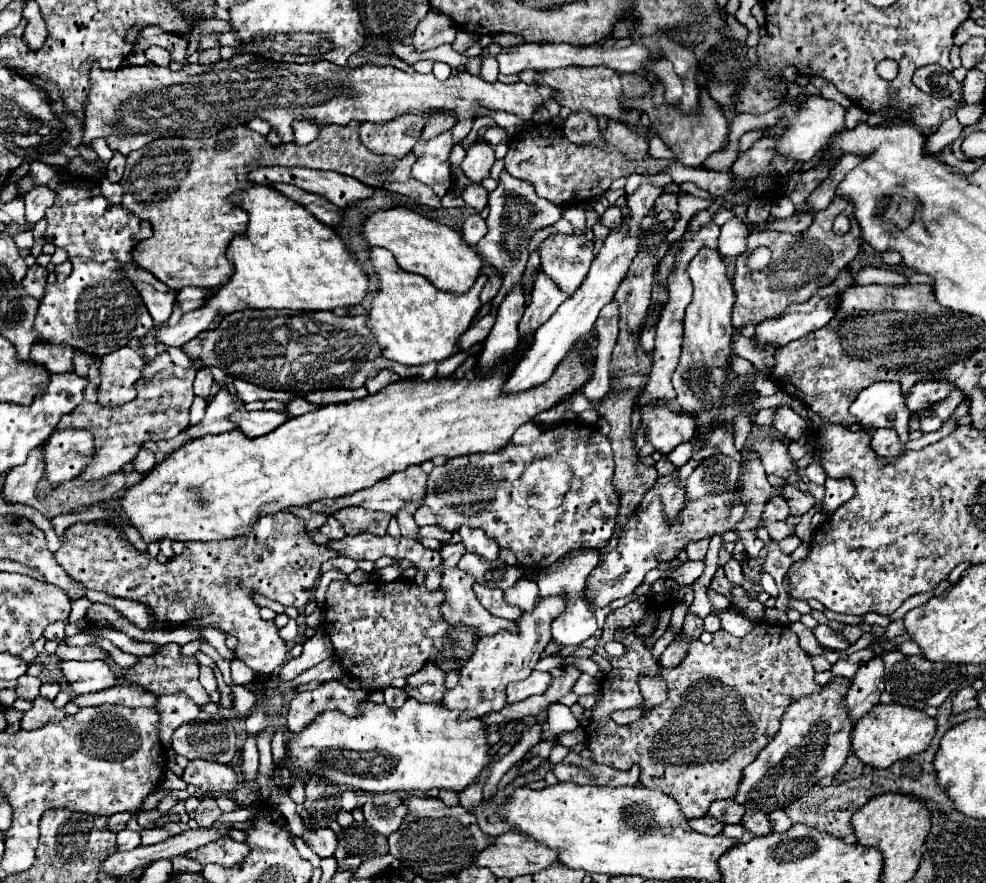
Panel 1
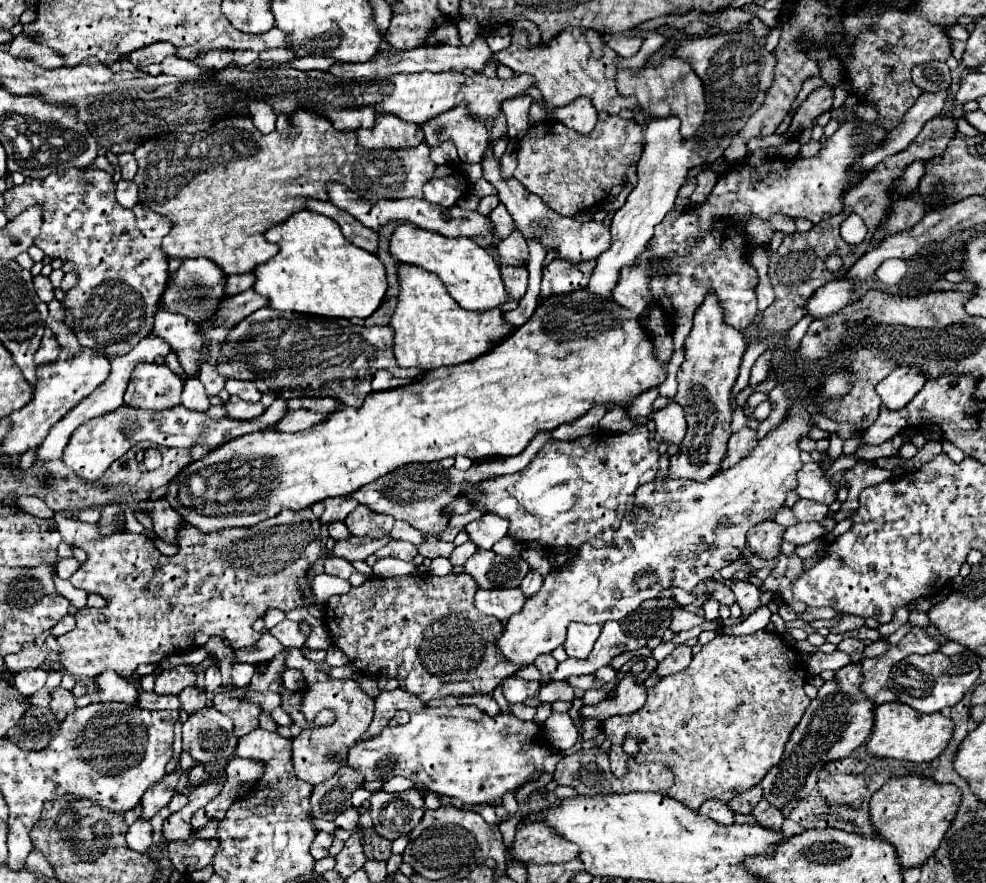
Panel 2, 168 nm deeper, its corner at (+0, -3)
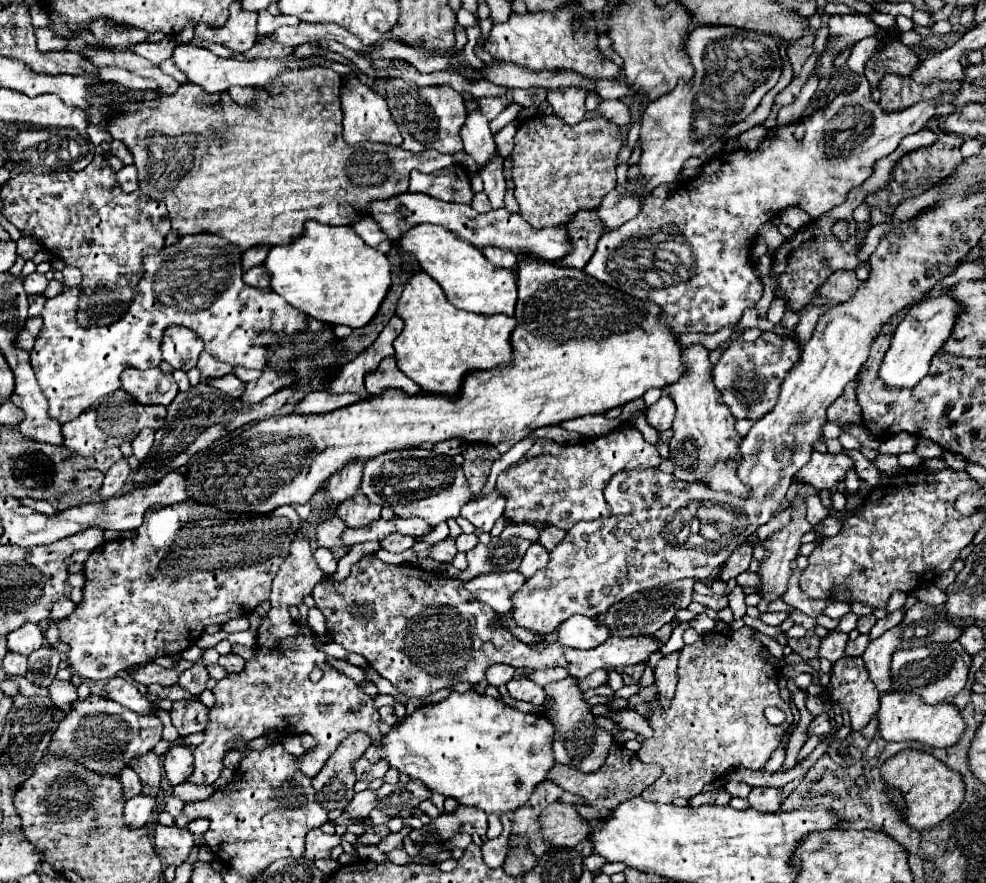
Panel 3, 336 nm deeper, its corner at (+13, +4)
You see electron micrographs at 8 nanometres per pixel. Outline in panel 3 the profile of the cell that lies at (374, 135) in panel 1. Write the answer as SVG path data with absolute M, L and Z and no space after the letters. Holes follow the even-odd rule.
M356 73L344 75L344 87L342 87L342 111L344 111L344 141L348 145L356 145L360 141L382 141L390 145L400 145L402 137L398 133L398 127L388 111L386 101L368 85L364 85Z

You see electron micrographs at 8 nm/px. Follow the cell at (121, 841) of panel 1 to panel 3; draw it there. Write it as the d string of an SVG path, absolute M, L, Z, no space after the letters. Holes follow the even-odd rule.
M134 795L132 799L126 801L126 809L124 809L124 819L128 823L128 827L142 827L146 825L146 821L150 819L152 811L156 807L156 799L150 795Z

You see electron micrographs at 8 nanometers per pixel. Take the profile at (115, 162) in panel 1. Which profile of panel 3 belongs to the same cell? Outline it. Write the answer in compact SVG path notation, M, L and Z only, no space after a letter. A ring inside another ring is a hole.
M112 141L112 155L116 155L116 157L120 157L122 161L124 161L124 165L130 165L130 163L134 163L134 157L130 155L130 151L126 149L126 145L124 143L118 143L118 141Z

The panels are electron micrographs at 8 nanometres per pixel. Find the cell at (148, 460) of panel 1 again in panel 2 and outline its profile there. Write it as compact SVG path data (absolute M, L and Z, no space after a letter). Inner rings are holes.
M149 448L149 450L145 450L145 460L143 462L145 462L147 470L155 470L161 464L161 454L155 448Z

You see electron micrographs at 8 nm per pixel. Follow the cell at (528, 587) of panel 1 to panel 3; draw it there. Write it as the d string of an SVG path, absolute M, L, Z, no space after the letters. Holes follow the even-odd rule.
M534 543L534 545L526 551L526 555L524 555L518 571L520 571L524 577L532 577L538 569L546 567L546 563L548 563L548 551L546 551L540 543Z

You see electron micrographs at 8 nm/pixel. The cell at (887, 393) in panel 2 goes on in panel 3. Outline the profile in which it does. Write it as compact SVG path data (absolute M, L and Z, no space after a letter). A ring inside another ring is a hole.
M944 291L910 307L904 321L898 325L892 337L892 345L880 365L882 381L890 387L914 387L928 373L932 357L942 349L944 341L950 337L958 315L962 315L962 303L954 301L954 297L946 295Z

